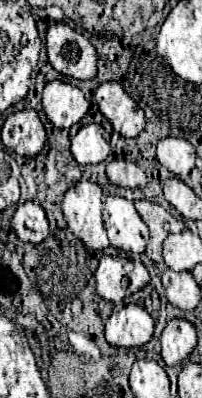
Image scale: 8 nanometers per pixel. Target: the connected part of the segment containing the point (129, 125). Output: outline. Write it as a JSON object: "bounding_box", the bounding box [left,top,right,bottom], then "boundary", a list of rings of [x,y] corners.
{"bounding_box":[95,82,145,138],"boundary":[[[105,82],[95,92],[101,114],[111,122],[113,130],[125,138],[135,138],[145,128],[141,106],[123,90],[119,82]]]}

